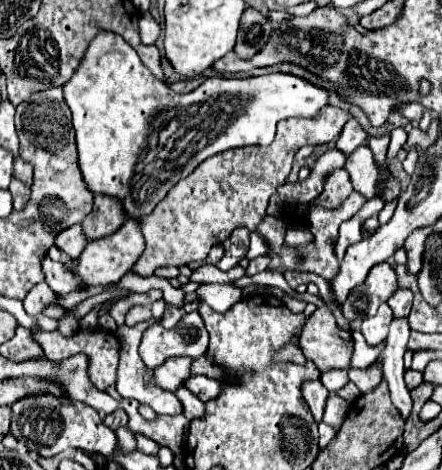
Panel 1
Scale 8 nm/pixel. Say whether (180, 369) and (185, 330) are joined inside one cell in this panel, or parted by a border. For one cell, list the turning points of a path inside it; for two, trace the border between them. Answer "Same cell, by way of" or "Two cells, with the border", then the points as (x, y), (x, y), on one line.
Two cells, with the border (154, 370), (156, 369), (156, 367), (159, 367), (162, 363), (165, 363), (168, 359), (174, 357), (188, 356), (191, 357), (193, 360)

